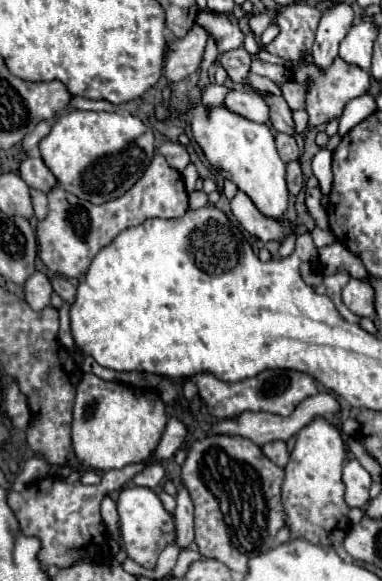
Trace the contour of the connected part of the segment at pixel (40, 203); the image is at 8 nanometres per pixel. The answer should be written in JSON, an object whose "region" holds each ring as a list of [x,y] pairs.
{"region":[[[29,188],[29,190],[31,190],[29,194],[31,194],[35,216],[37,216],[37,220],[43,220],[45,214],[47,214],[47,196],[41,190],[35,190],[35,188]]]}

